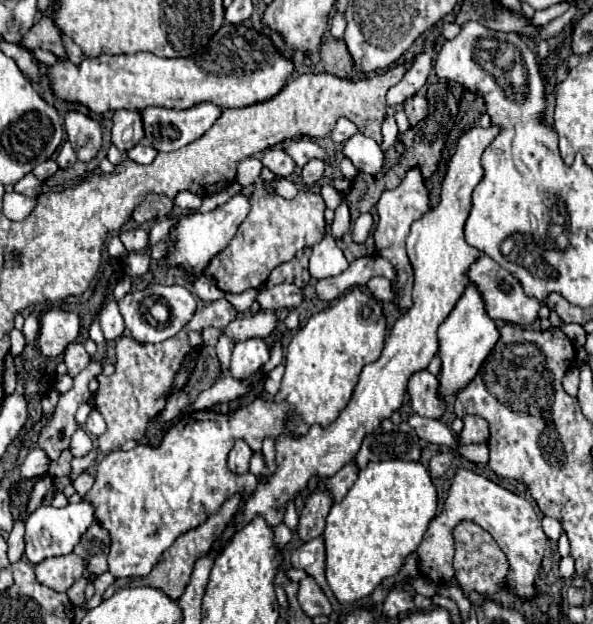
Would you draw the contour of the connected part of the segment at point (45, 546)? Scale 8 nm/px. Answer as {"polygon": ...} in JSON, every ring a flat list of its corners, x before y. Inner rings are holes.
{"polygon":[[81,501,77,505,67,505,63,509,55,509,53,505,41,505,35,513,31,513,25,521,25,557,29,563,41,563,47,557,59,557,73,551,73,547,79,543,85,529,95,521,93,517,93,505,87,501]]}

